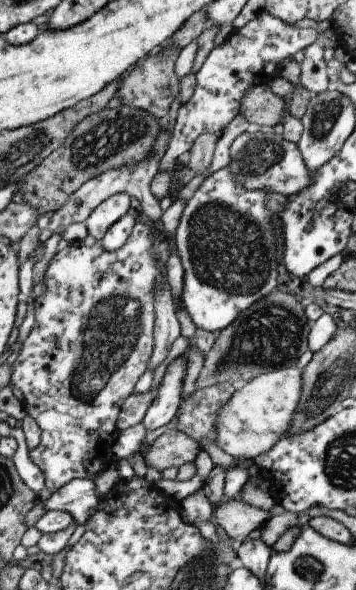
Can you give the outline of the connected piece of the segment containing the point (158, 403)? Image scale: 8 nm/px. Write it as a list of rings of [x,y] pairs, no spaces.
[[[175,357],[166,366],[162,380],[140,420],[147,432],[167,424],[180,405],[181,382],[185,376],[186,358]]]

